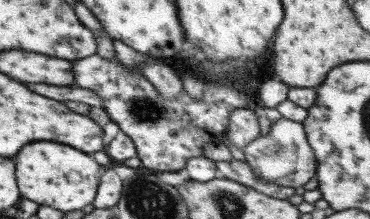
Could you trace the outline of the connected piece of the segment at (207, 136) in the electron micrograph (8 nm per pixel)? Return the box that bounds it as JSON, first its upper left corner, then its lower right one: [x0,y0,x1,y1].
[72,53,246,172]

